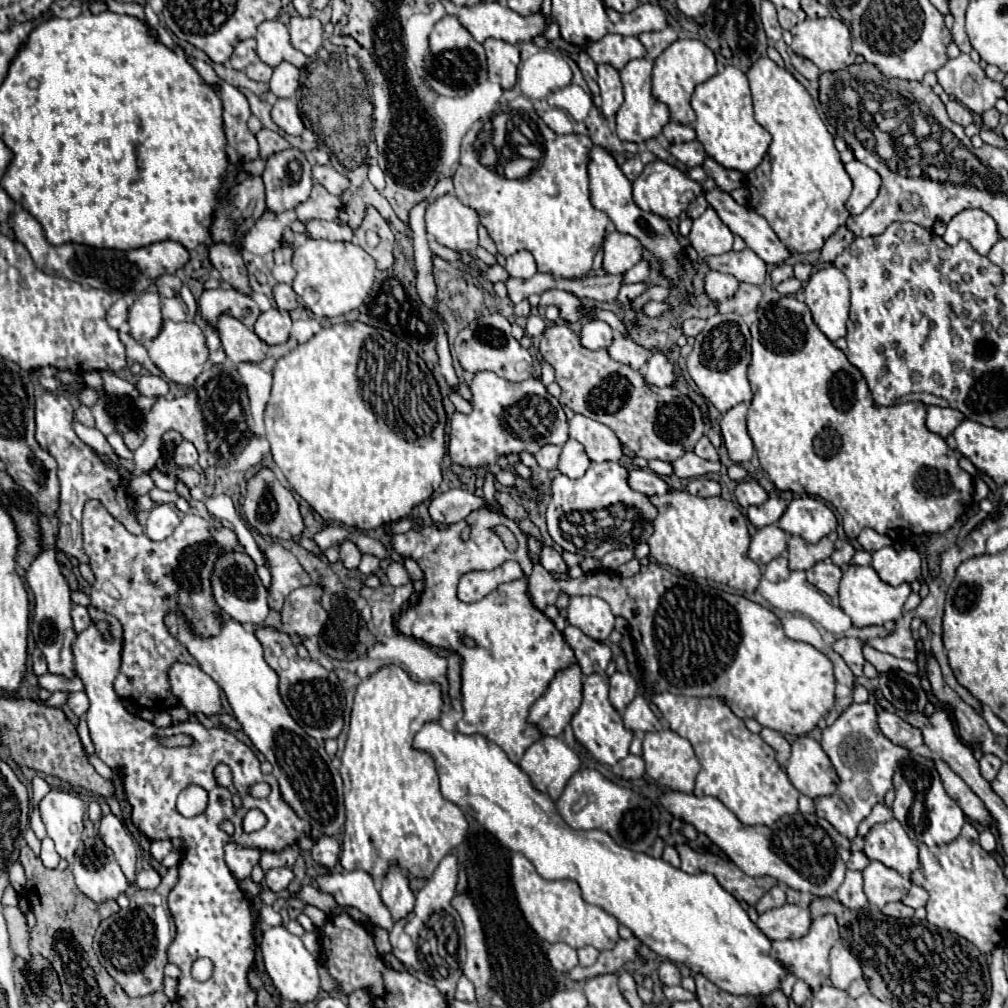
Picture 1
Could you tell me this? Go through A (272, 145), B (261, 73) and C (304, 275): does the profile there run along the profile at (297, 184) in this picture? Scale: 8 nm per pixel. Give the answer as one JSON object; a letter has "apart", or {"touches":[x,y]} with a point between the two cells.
{"A":{"touches":[277,152]},"B":"apart","C":"apart"}

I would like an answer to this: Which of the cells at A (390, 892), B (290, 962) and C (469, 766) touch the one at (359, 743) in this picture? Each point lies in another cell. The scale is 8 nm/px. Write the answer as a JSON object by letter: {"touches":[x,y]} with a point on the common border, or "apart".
{"A":{"touches":[399,865]},"B":"apart","C":{"touches":[436,770]}}

